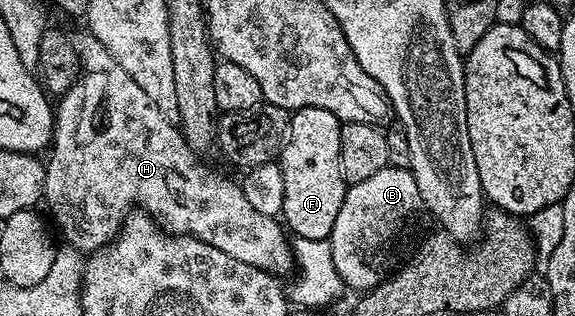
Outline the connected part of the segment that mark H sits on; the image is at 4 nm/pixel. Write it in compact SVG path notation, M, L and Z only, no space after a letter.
M94 42L94 43L92 43L92 44L93 44L93 45L92 45L92 46L91 46L91 48L86 48L86 49L85 49L85 48L84 48L84 47L83 47L83 48L82 48L82 49L81 49L81 52L80 52L80 68L81 68L81 71L82 71L82 73L81 73L81 75L79 75L79 78L78 78L78 81L76 81L76 83L74 83L74 85L73 85L73 86L72 86L72 87L71 87L71 88L68 88L68 89L66 89L66 91L65 91L65 92L63 92L63 93L61 93L61 96L60 96L60 99L59 99L59 100L62 100L62 101L60 101L60 102L59 102L59 104L58 104L58 101L57 101L57 104L56 104L56 119L55 119L55 121L54 121L54 139L53 139L53 141L52 141L52 147L51 147L51 148L50 148L50 149L49 149L49 152L48 152L48 155L50 155L50 160L49 160L49 159L47 159L47 160L46 160L46 161L45 161L45 165L46 165L46 177L45 177L45 178L44 178L44 204L47 204L47 206L48 206L48 207L50 207L50 212L51 212L51 213L50 213L50 212L49 212L49 215L50 215L50 216L51 216L51 217L52 217L52 220L53 220L53 216L52 216L52 215L54 215L54 220L55 220L55 221L54 221L54 220L53 220L53 223L54 223L54 224L55 224L55 225L56 225L56 228L57 228L57 224L56 224L56 223L58 223L58 228L59 228L59 229L58 229L58 228L57 228L57 231L58 231L58 232L59 232L59 233L60 233L60 236L61 236L61 232L60 232L60 231L62 231L62 236L63 236L63 238L64 238L64 239L66 239L66 240L63 240L63 241L65 241L65 243L66 243L66 244L67 244L67 245L70 245L70 246L71 246L71 247L73 247L73 248L76 248L76 249L78 249L78 251L79 251L79 252L81 252L81 253L83 253L83 254L89 254L89 253L92 253L92 252L96 252L96 251L98 251L98 249L100 249L100 248L103 248L103 247L104 247L104 245L106 245L106 244L109 244L109 243L110 243L110 241L111 241L111 240L113 240L113 239L114 239L114 237L115 237L115 236L117 236L117 234L118 234L118 232L119 232L119 230L120 230L120 229L121 229L121 228L122 228L122 221L123 221L123 220L125 220L125 219L126 219L126 217L127 217L127 215L128 215L128 213L129 213L129 212L130 212L130 211L131 211L131 209L133 209L133 208L134 208L134 207L135 207L135 204L134 204L134 200L139 200L139 202L140 202L140 203L142 203L142 204L147 204L147 206L146 206L146 205L142 205L142 206L145 206L145 207L146 207L146 208L147 208L147 209L149 209L149 211L150 211L150 212L151 212L151 213L153 213L153 215L154 215L154 216L155 216L155 217L158 217L158 218L161 218L161 219L162 219L162 220L163 220L163 221L165 221L165 223L166 223L166 224L167 224L167 225L170 225L170 224L175 224L175 226L176 226L176 227L178 227L178 228L175 228L175 229L177 229L177 231L178 231L178 232L179 232L179 233L182 233L182 234L189 234L189 235L191 235L191 236L195 236L195 237L197 237L197 239L198 239L198 240L203 240L203 241L204 241L204 242L208 242L208 243L209 243L209 244L215 244L215 246L217 246L217 248L219 248L219 249L220 249L220 250L224 250L224 254L228 254L228 255L229 255L229 256L231 256L231 257L232 257L232 258L236 258L236 259L237 259L237 260L239 260L239 261L240 261L240 262L244 262L244 263L245 263L245 264L247 264L247 265L248 265L248 266L252 266L252 267L253 267L253 268L259 268L259 269L260 269L260 270L264 270L264 271L265 271L265 272L269 272L269 273L271 273L271 274L273 274L273 275L274 275L274 276L275 276L275 277L278 277L278 278L282 278L282 275L284 275L284 274L285 274L285 272L286 272L286 271L288 271L288 270L289 270L289 268L290 268L290 267L291 267L291 268L292 268L292 269L293 269L293 268L294 268L294 267L295 267L295 264L296 264L296 261L295 261L295 253L294 253L294 250L293 250L293 247L292 247L292 240L291 240L291 237L290 237L290 236L289 236L289 235L288 235L288 232L287 232L287 229L286 229L286 228L285 228L285 227L283 227L283 225L282 225L282 224L281 224L281 223L279 223L279 221L278 221L278 220L277 220L277 219L275 219L275 217L273 217L273 216L269 216L269 215L268 215L268 214L260 214L260 210L256 210L256 206L252 206L252 202L248 202L248 198L244 198L244 194L243 194L243 193L242 193L242 186L241 186L241 183L239 183L239 181L238 181L238 180L237 180L237 179L236 179L236 180L235 180L235 181L234 181L234 180L229 180L229 178L228 178L228 177L226 177L226 176L225 176L225 174L224 174L224 173L222 173L222 172L217 172L217 170L216 170L216 169L214 169L214 168L209 168L209 166L208 166L208 165L206 165L206 164L205 164L205 162L204 162L204 161L202 161L202 160L205 160L205 159L203 159L203 157L202 157L202 156L201 156L201 155L199 155L199 153L196 153L196 152L194 152L194 150L193 150L193 148L192 148L192 146L190 146L190 145L189 145L189 142L187 142L187 141L186 141L186 138L185 138L185 136L183 136L183 134L182 134L182 130L181 130L181 127L179 127L179 125L178 125L178 124L177 124L177 123L175 123L175 121L174 121L174 120L173 120L173 119L171 119L171 117L170 117L170 116L169 116L169 115L167 115L167 113L165 113L165 112L162 112L162 111L160 111L160 109L158 109L158 108L157 108L157 107L156 107L156 105L155 105L155 104L154 104L154 103L153 103L153 102L152 102L152 98L148 98L148 94L144 94L144 90L140 90L140 86L136 86L136 78L132 78L132 74L128 74L128 70L124 70L124 66L120 66L120 65L119 65L119 64L118 64L118 59L116 59L116 57L114 57L114 56L113 56L113 54L111 54L111 52L109 52L109 51L108 51L108 49L106 49L106 47L105 47L105 45L103 45L103 44L101 44L101 43L99 43L99 42Z

